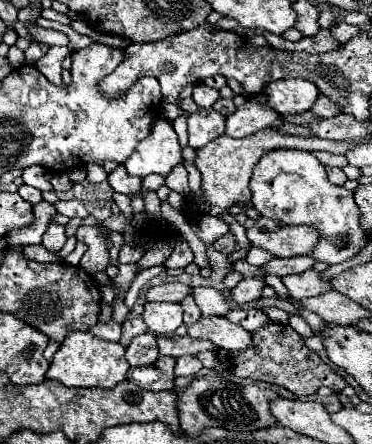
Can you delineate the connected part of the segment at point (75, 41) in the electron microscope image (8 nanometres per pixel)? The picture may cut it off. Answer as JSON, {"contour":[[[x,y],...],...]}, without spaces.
{"contour":[[[42,17],[38,19],[37,23],[39,26],[46,29],[58,30],[66,34],[69,38],[68,48],[71,52],[87,47],[94,42],[92,39],[90,39],[90,37],[74,31],[74,29],[72,29],[70,26],[54,23],[54,21],[46,21],[46,19],[42,19]]]}

